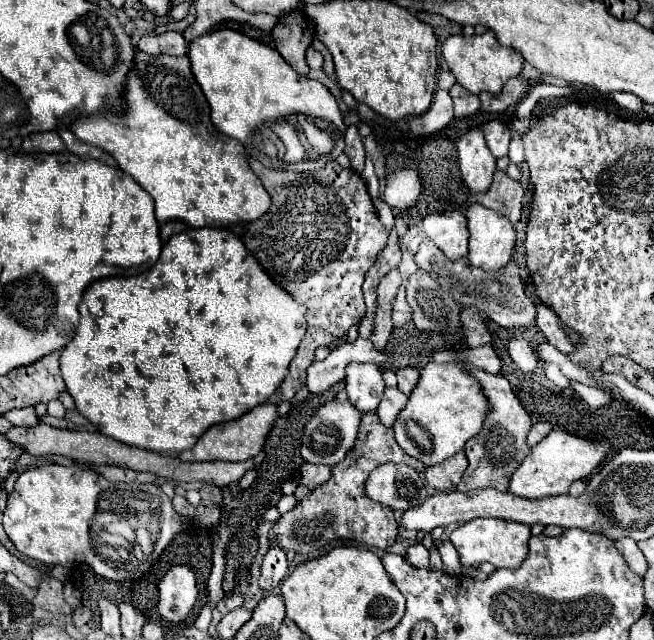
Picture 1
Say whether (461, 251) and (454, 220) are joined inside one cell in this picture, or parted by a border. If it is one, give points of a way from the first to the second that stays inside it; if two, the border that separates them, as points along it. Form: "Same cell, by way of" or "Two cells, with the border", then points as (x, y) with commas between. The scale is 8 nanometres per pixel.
Same cell, by way of (458, 251)

